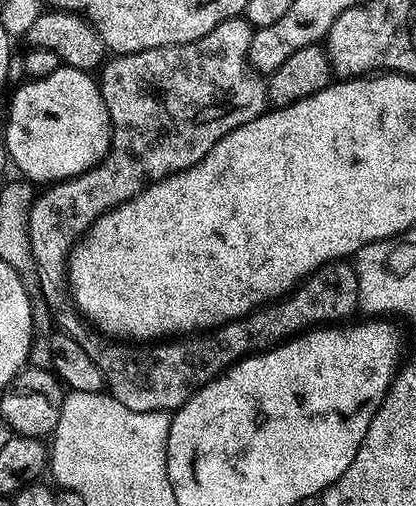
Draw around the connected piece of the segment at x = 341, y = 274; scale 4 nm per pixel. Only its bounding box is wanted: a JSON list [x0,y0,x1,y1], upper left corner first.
[27,17,359,413]

